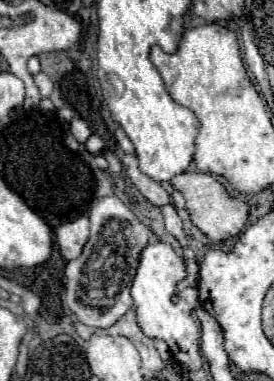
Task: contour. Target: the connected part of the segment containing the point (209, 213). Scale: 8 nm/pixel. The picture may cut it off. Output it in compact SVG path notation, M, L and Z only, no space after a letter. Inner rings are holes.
M181 173L181 175L175 175L169 183L177 191L183 193L185 209L189 211L191 223L201 233L205 233L211 241L223 241L227 237L235 237L245 227L247 217L249 217L249 207L243 201L229 197L225 187L221 183L217 183L213 175L209 175L209 173Z

